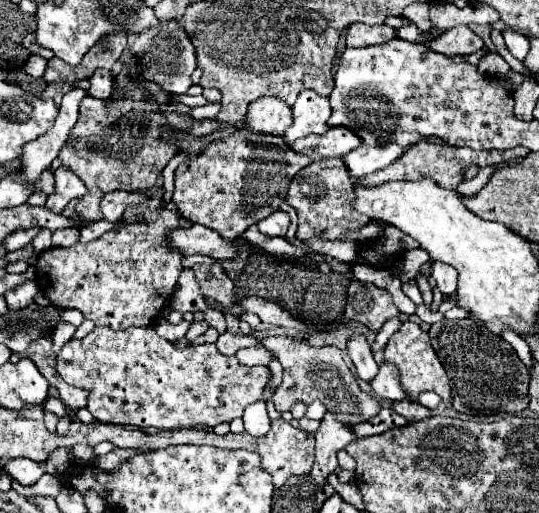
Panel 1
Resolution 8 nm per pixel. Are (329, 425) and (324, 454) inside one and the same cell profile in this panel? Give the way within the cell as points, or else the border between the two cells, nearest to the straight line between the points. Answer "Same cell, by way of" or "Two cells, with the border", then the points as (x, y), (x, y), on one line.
Same cell, by way of (330, 440)

